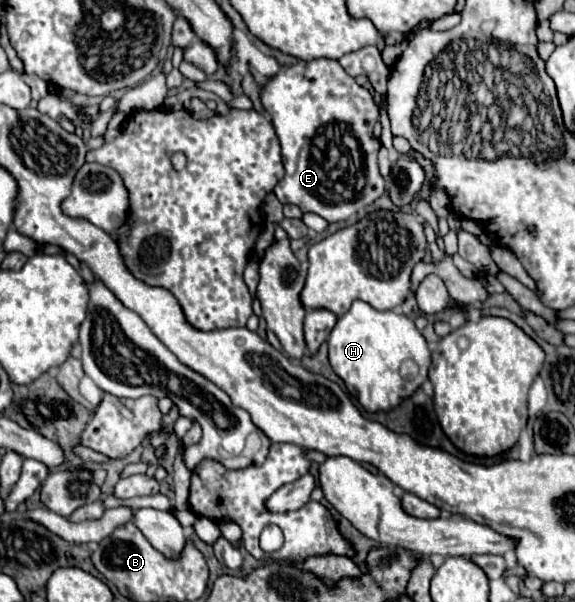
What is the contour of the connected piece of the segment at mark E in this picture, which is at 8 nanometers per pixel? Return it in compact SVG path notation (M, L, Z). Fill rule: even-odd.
M335 59L297 61L295 65L283 65L261 89L261 103L271 115L275 133L281 141L281 157L285 177L277 183L275 195L287 205L297 205L303 211L315 211L317 203L373 203L383 195L383 177L377 167L379 139L373 137L373 125L379 119L379 107L373 95L355 83L351 75L343 71Z

